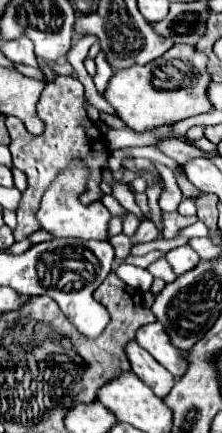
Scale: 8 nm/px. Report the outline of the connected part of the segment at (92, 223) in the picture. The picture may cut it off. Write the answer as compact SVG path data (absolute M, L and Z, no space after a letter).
M72 161L67 169L58 175L58 179L50 185L48 193L44 193L40 209L36 211L36 219L44 231L52 237L80 237L80 239L108 239L108 223L112 213L98 203L82 205L78 201L78 193L82 193L82 183L78 183L78 176L88 176L86 165L82 161Z

